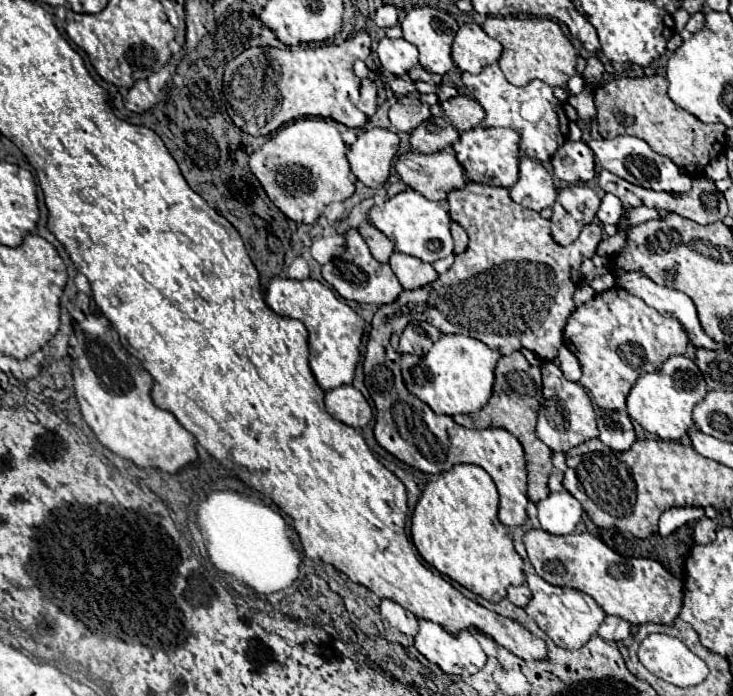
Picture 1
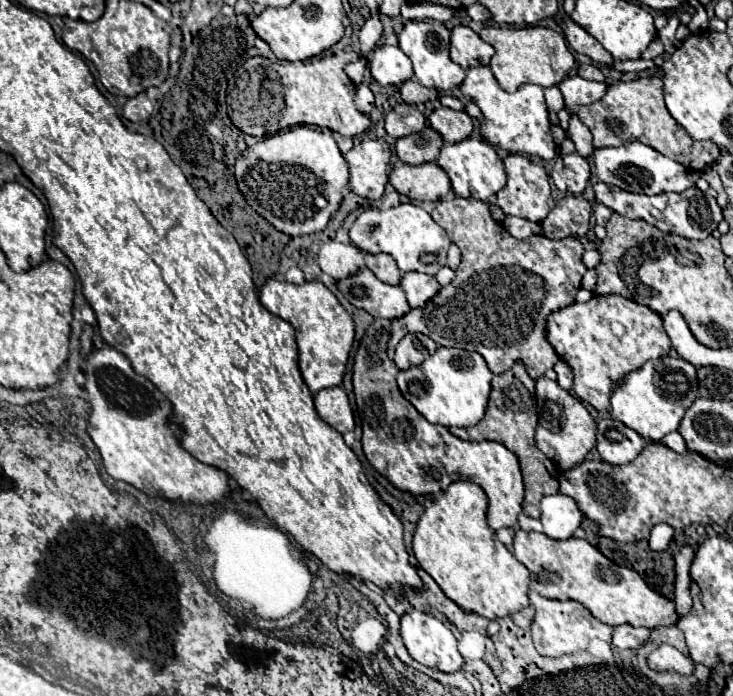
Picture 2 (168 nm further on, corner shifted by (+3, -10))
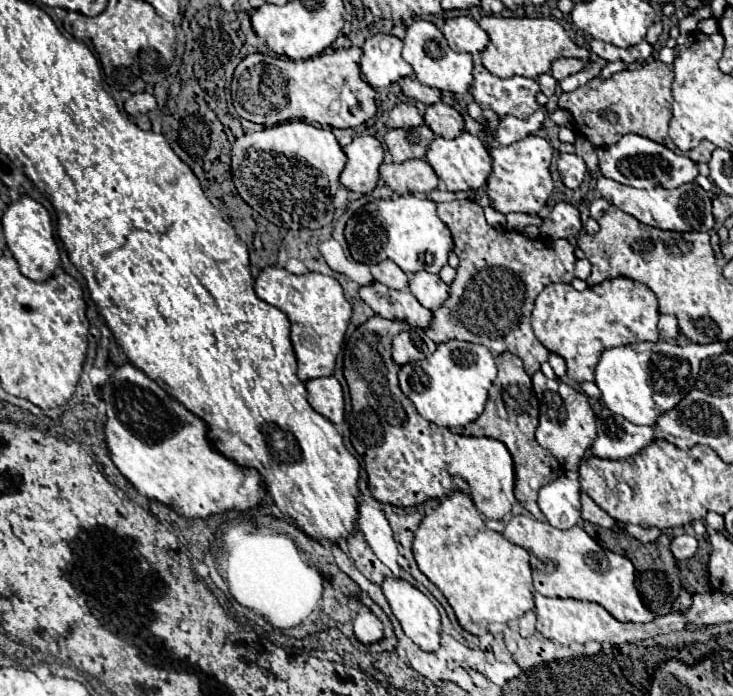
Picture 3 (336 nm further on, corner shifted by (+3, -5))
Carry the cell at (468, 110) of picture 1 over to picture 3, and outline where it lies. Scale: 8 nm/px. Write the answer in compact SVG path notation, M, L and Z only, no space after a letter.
M444 102L428 106L424 114L424 122L436 136L442 138L456 138L464 132L462 114Z

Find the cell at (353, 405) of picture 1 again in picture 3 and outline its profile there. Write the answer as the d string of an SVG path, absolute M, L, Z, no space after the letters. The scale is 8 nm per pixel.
M334 376L308 380L306 390L308 402L318 414L322 414L334 424L344 420L344 394L340 382Z

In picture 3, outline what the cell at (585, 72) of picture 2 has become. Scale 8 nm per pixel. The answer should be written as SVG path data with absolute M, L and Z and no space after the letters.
M560 58L560 60L556 60L552 64L552 76L556 80L562 80L562 78L566 78L570 74L576 74L576 72L584 70L586 66L588 66L588 62L584 62L580 58Z

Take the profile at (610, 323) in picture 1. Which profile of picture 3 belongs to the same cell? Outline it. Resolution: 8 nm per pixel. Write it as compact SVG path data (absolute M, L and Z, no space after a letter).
M612 278L584 292L574 290L570 284L550 284L536 298L532 330L548 350L566 360L568 378L578 388L582 382L594 382L596 362L604 350L636 342L658 342L658 316L658 300L652 290L628 278Z

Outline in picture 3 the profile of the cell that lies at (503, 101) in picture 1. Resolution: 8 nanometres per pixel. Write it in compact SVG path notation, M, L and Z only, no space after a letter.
M474 64L472 96L480 108L490 108L498 116L516 116L526 120L538 110L536 94L540 86L536 80L524 76L496 78L482 64Z

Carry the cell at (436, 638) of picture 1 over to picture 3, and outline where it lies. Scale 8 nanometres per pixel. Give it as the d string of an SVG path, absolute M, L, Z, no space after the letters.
M386 578L382 584L384 596L400 620L404 634L424 652L440 650L440 614L436 606L420 590L398 578Z

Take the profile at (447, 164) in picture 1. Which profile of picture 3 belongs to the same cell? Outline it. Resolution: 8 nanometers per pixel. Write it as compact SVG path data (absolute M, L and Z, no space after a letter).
M408 160L402 164L382 164L380 178L399 195L420 192L428 194L438 188L440 178L426 160Z

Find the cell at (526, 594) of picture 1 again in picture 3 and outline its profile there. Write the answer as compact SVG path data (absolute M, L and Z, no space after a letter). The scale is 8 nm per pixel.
M526 612L522 618L518 618L518 628L522 636L532 636L536 632L536 614L534 612Z

